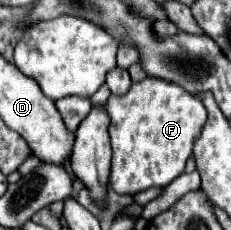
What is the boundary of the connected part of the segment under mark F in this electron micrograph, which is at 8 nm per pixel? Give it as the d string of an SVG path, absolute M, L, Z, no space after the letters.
M142 79L138 83L132 83L130 91L126 95L112 95L106 101L106 113L110 117L108 133L110 133L110 143L112 143L112 173L110 173L110 187L118 195L130 195L134 197L140 191L146 191L150 187L166 187L172 183L182 171L192 155L194 139L200 135L202 125L208 117L206 107L198 97L188 95L182 87L174 83L164 83L162 79Z

